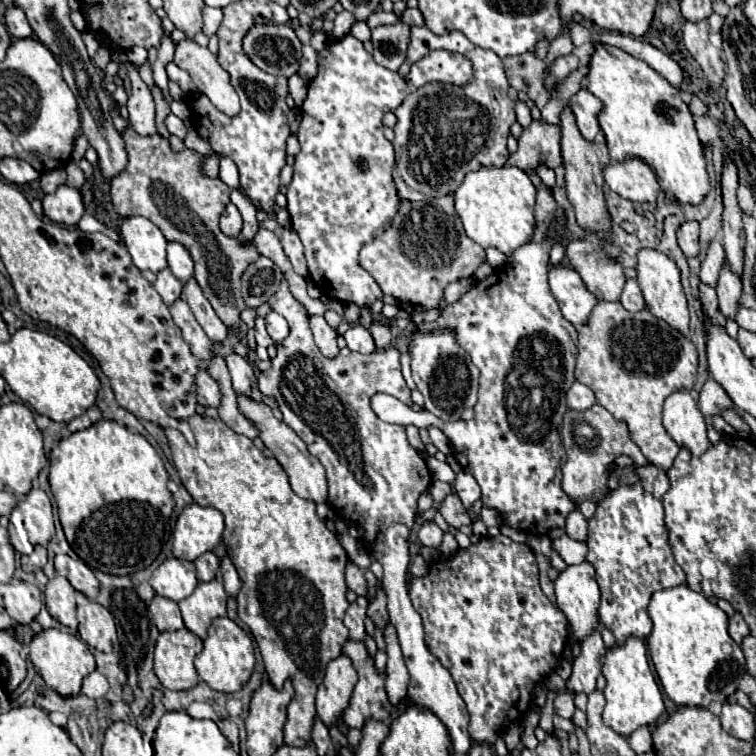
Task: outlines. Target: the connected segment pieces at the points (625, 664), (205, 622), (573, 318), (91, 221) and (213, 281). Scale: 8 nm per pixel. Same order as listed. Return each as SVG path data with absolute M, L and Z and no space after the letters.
M632 634L626 638L622 646L616 644L612 648L606 648L606 652L600 658L600 664L602 664L602 674L606 678L606 690L604 690L606 706L602 716L604 722L620 734L632 734L638 726L656 722L656 718L664 712L664 702L648 664L646 644Z
M214 578L210 582L200 582L196 590L180 600L180 610L184 618L184 626L196 636L204 638L212 618L226 616L226 592L222 578Z
M548 264L548 280L564 318L570 320L576 328L584 324L598 298L586 290L580 274L564 264Z
M85 213L81 220L78 223L78 227L80 230L86 233L95 233L95 232L102 232L107 236L110 236L112 240L116 240L116 242L122 242L119 237L119 234L115 232L110 227L106 226L103 223L100 223L94 216Z
M132 128L124 134L128 166L122 174L110 182L110 198L114 210L122 216L144 216L152 220L166 240L176 240L184 244L196 266L196 280L204 290L204 296L210 300L216 314L222 322L238 336L240 312L244 310L240 294L240 276L250 262L260 254L252 250L242 250L236 238L228 238L220 232L218 220L230 204L230 188L220 178L206 178L198 172L200 156L192 150L174 154L168 140L154 136L140 136Z

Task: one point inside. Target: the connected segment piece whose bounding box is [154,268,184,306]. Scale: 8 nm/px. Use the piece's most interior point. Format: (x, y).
(169, 287)

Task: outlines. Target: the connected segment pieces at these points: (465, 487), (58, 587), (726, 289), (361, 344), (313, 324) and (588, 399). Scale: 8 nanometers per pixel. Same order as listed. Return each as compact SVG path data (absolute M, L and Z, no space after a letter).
M462 470L458 476L456 476L456 490L458 490L458 496L462 500L462 504L466 508L472 508L472 504L476 500L480 500L480 488L478 488L478 482L474 480L474 476L470 476L470 472Z
M62 576L52 578L46 586L44 596L46 596L46 606L50 616L74 632L78 626L78 620L76 620L74 588L70 586L70 582Z
M724 262L722 272L718 276L716 292L718 292L720 312L726 318L734 318L736 306L738 306L738 300L740 300L740 292L742 292L742 282L740 282L738 276L734 276L734 272L730 272L730 264L726 264L726 262Z
M352 326L346 330L344 334L344 340L346 340L346 346L354 352L360 352L360 354L370 354L374 352L374 338L372 334L368 332L368 328L364 326Z
M310 316L310 330L314 334L314 342L324 356L338 354L338 332L324 320L324 316Z
M578 380L570 386L566 400L568 400L568 408L574 408L574 410L586 410L596 402L594 392L590 392L590 388L586 388L584 384L578 384Z

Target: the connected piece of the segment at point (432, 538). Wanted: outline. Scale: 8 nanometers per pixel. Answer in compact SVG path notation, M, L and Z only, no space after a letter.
M424 522L418 530L418 536L420 536L420 542L424 546L432 546L432 548L438 548L442 544L442 530L436 522Z

